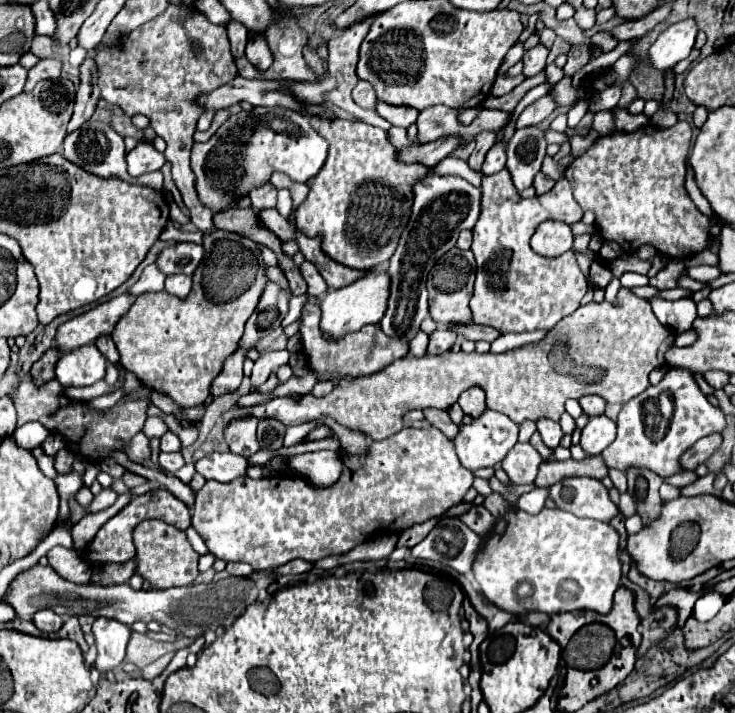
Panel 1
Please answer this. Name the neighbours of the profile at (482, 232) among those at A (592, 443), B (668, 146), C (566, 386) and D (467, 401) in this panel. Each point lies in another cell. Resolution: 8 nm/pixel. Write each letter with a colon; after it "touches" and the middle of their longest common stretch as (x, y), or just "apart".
A: apart
B: touches (571, 191)
C: touches (563, 317)
D: apart

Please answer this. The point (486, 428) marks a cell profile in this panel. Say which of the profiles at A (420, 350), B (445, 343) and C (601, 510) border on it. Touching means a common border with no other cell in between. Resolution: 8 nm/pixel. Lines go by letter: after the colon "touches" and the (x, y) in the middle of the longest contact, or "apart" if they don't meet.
A: apart
B: apart
C: apart

